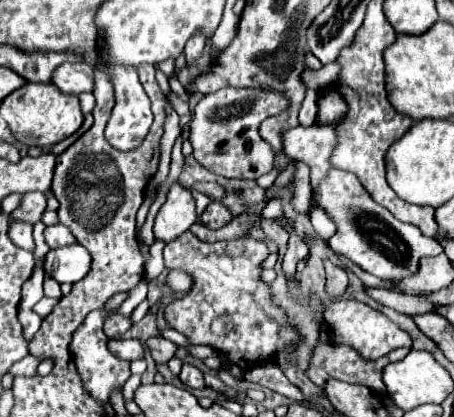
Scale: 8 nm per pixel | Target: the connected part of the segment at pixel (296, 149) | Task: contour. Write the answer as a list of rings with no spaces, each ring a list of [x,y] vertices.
[[[295,126],[281,132],[283,152],[287,158],[301,160],[311,170],[311,186],[321,182],[321,176],[331,168],[327,158],[335,144],[335,132],[329,126]]]

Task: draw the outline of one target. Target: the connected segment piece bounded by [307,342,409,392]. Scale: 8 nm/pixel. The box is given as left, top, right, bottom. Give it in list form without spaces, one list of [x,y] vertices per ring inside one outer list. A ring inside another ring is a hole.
[[[317,344],[317,350],[313,354],[313,360],[311,360],[311,368],[307,372],[307,376],[323,386],[327,380],[335,378],[335,380],[343,380],[343,382],[349,382],[349,384],[363,384],[363,386],[369,386],[371,390],[375,392],[385,392],[385,384],[381,380],[381,370],[389,364],[389,362],[397,362],[397,360],[403,360],[403,356],[407,356],[409,348],[397,348],[377,360],[365,360],[359,356],[359,352],[355,352],[355,348],[351,346],[327,346],[327,344]]]

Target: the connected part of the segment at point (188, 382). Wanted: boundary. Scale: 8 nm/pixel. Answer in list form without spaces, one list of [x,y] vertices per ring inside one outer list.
[[[183,364],[183,370],[181,370],[181,374],[179,374],[179,380],[181,380],[187,388],[205,388],[203,374],[201,374],[195,366],[189,366],[189,364]]]

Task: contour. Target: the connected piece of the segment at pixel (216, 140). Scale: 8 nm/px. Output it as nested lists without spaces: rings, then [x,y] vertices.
[[[221,88],[219,92],[207,94],[195,108],[195,116],[191,122],[189,140],[193,144],[193,156],[195,160],[211,170],[213,174],[225,176],[225,178],[259,178],[261,174],[269,172],[273,168],[273,148],[259,136],[259,124],[277,112],[287,108],[287,98],[279,92],[269,92],[261,88]]]

